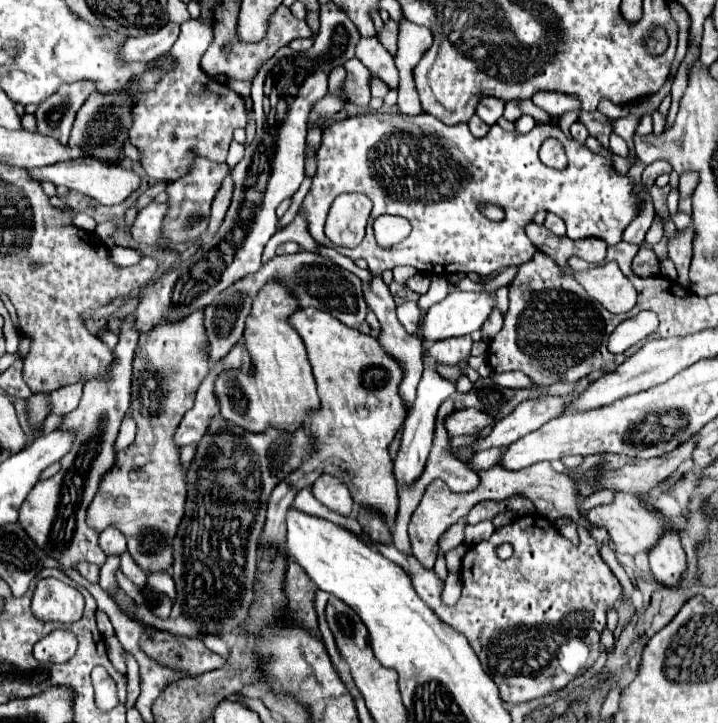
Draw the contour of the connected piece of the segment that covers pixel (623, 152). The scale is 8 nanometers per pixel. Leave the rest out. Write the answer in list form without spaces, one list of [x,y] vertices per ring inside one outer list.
[[[611,134],[609,147],[616,156],[622,156],[622,158],[626,158],[626,156],[628,156],[628,144],[626,144],[618,134]]]

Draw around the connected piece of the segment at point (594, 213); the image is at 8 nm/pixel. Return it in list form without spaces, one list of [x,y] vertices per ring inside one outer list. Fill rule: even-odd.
[[[380,112],[352,116],[342,122],[334,122],[328,130],[324,130],[322,146],[318,150],[318,172],[312,180],[312,188],[300,210],[300,214],[304,214],[310,224],[310,234],[314,236],[314,240],[320,242],[322,246],[336,248],[338,252],[342,252],[352,260],[364,258],[372,274],[382,274],[388,268],[408,264],[430,276],[434,274],[448,276],[456,272],[464,272],[464,274],[476,272],[480,276],[490,276],[502,268],[520,266],[534,256],[534,244],[530,244],[530,240],[526,238],[524,228],[528,222],[532,222],[538,210],[546,210],[564,218],[568,236],[572,240],[596,236],[610,246],[622,240],[622,232],[634,220],[634,216],[638,216],[638,212],[642,210],[640,196],[634,192],[634,180],[628,174],[618,174],[612,166],[612,160],[590,152],[586,144],[570,140],[568,136],[564,136],[560,128],[538,124],[528,134],[520,134],[520,132],[506,132],[498,124],[494,124],[488,136],[480,140],[470,134],[466,124],[456,124],[454,128],[448,128],[444,136],[438,136],[434,132],[430,136],[430,130],[432,128],[416,126],[410,116],[402,116],[402,114],[390,116]],[[550,136],[558,138],[566,148],[568,168],[564,170],[548,168],[538,158],[538,148]],[[342,192],[362,192],[374,204],[366,226],[366,236],[362,244],[356,246],[354,250],[340,248],[324,236],[324,222],[326,222],[330,204]],[[480,202],[500,204],[506,212],[506,218],[502,222],[486,220],[478,212]],[[382,214],[402,216],[412,224],[412,232],[404,242],[394,244],[390,248],[382,248],[372,240],[372,222]]]

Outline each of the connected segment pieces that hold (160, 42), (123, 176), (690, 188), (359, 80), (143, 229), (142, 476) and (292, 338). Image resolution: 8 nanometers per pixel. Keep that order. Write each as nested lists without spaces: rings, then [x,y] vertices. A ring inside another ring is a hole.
[[[168,22],[154,34],[128,38],[122,48],[122,56],[126,62],[154,60],[172,48],[172,44],[178,40],[178,34],[180,34],[180,26],[174,22]]]
[[[80,158],[80,160],[58,162],[58,164],[44,166],[44,168],[32,168],[30,176],[34,180],[38,180],[38,182],[50,180],[56,186],[66,186],[68,190],[76,190],[76,192],[80,192],[84,196],[94,198],[98,204],[104,204],[104,206],[114,206],[114,204],[124,202],[142,184],[142,178],[136,172],[126,170],[122,166],[114,166],[114,164],[110,166],[110,164],[106,164],[102,160],[96,160],[96,158]]]
[[[686,172],[686,176],[680,178],[680,196],[688,196],[690,192],[694,192],[698,184],[698,176],[694,176],[694,172]]]
[[[352,58],[346,64],[342,64],[346,70],[346,80],[344,80],[344,92],[348,96],[348,102],[366,108],[370,102],[370,88],[368,88],[368,78],[370,72],[366,72],[366,66]]]
[[[150,202],[136,218],[136,222],[132,224],[132,238],[136,242],[144,242],[144,244],[156,244],[160,238],[160,228],[162,228],[162,220],[168,212],[168,204],[156,204]]]
[[[196,310],[182,322],[164,322],[154,332],[142,334],[134,356],[132,374],[132,416],[138,424],[138,436],[126,450],[118,452],[116,466],[102,478],[100,490],[88,508],[88,524],[102,532],[114,524],[128,538],[128,552],[144,572],[168,572],[172,568],[172,540],[184,516],[186,502],[186,466],[180,460],[180,446],[174,442],[174,432],[182,416],[192,408],[196,390],[210,370],[206,358],[206,330],[202,324],[204,310]]]
[[[270,280],[252,302],[244,340],[256,368],[254,376],[240,370],[228,370],[216,380],[216,394],[222,408],[222,418],[234,422],[246,432],[266,432],[266,428],[278,428],[294,434],[298,428],[310,426],[310,412],[318,410],[318,394],[308,358],[304,356],[302,338],[288,322],[294,312],[302,308],[288,288],[282,288],[278,280]]]

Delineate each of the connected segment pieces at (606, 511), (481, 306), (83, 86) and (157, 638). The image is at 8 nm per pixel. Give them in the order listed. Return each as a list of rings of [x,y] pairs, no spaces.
[[[616,492],[614,500],[610,504],[594,506],[586,514],[586,520],[590,520],[592,526],[604,528],[608,532],[610,542],[614,544],[614,552],[616,554],[630,554],[630,556],[634,556],[638,552],[648,552],[658,542],[658,538],[662,536],[662,528],[666,528],[668,524],[674,526],[668,516],[664,516],[658,510],[650,512],[648,508],[642,508],[642,502],[638,502],[638,500],[640,500],[638,496]]]
[[[452,288],[450,294],[442,302],[434,304],[428,310],[428,314],[424,318],[424,324],[418,330],[418,334],[428,342],[436,342],[436,340],[442,340],[442,338],[452,338],[452,336],[472,334],[472,332],[482,328],[482,324],[488,320],[494,306],[496,306],[496,298],[492,294],[488,294],[488,292],[460,292],[460,290]]]
[[[94,82],[62,84],[56,94],[38,104],[36,110],[38,132],[60,140],[62,144],[68,144],[74,116],[92,92],[94,92]]]
[[[158,630],[150,636],[144,636],[140,640],[140,646],[156,662],[174,670],[186,670],[194,676],[224,666],[224,660],[218,654],[210,652],[202,644],[202,640],[176,636],[166,630]]]

